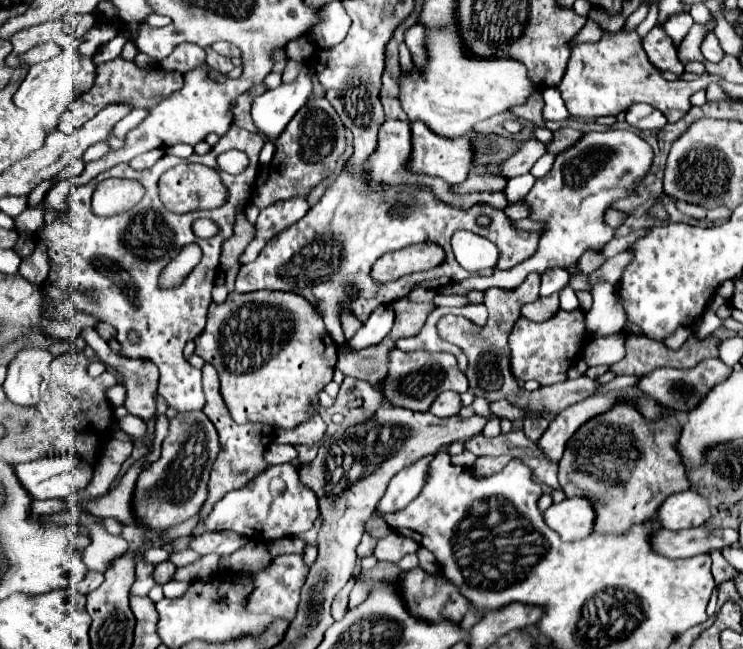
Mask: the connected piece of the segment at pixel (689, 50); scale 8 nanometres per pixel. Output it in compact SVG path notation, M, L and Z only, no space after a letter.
M693 24L689 34L685 36L685 40L681 42L679 46L679 58L681 62L687 62L687 60L697 60L697 62L705 62L699 46L703 42L703 38L707 36L709 28L705 24Z

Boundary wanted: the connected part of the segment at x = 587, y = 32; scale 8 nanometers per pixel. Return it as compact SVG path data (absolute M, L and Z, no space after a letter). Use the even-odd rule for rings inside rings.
M589 20L589 24L587 24L587 26L579 32L579 36L575 38L573 46L575 46L575 44L581 44L581 42L597 42L597 40L601 38L601 34L603 34L601 28L599 28L595 22Z

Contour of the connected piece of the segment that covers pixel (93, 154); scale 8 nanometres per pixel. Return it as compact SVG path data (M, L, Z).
M103 140L103 142L95 144L95 146L91 146L91 148L83 154L83 160L85 160L85 162L91 162L91 160L97 160L97 158L105 156L107 152L109 152L109 146L107 146L107 140Z

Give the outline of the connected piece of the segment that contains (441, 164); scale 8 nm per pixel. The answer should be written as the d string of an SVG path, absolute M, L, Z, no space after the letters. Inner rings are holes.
M419 120L411 122L411 130L413 130L413 154L409 168L413 172L441 176L449 184L459 184L467 178L469 170L473 168L473 138L477 136L477 132L469 132L461 138L445 138L431 132L431 128L427 128L427 124Z

